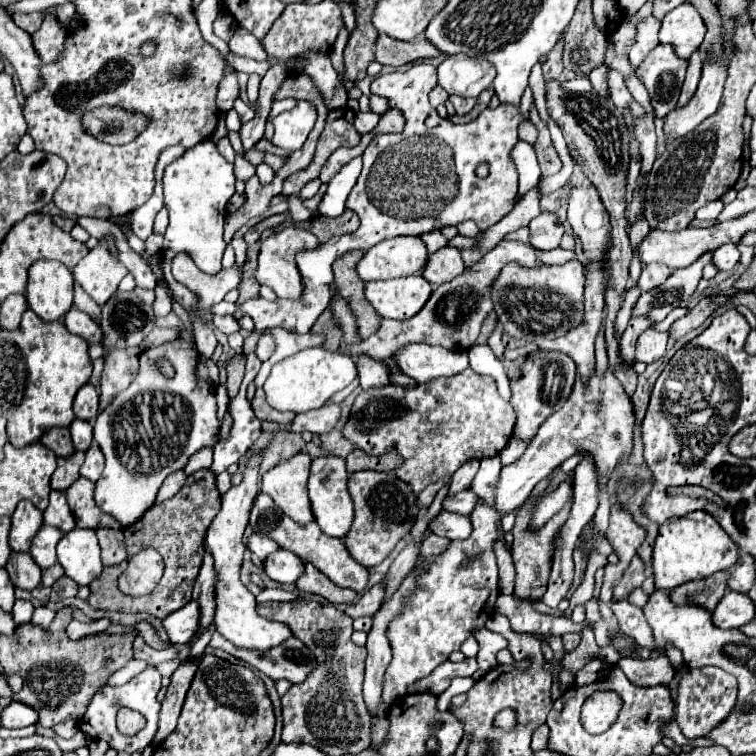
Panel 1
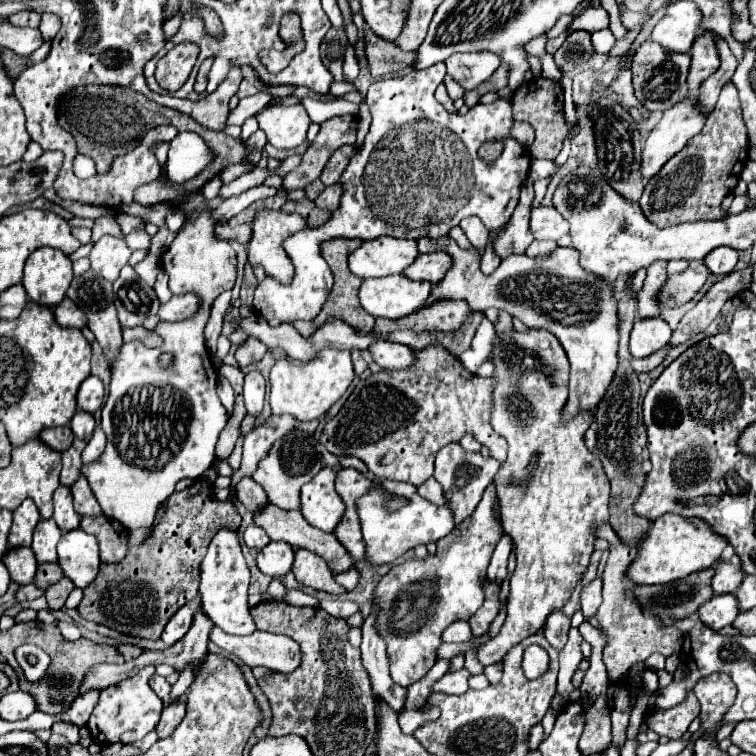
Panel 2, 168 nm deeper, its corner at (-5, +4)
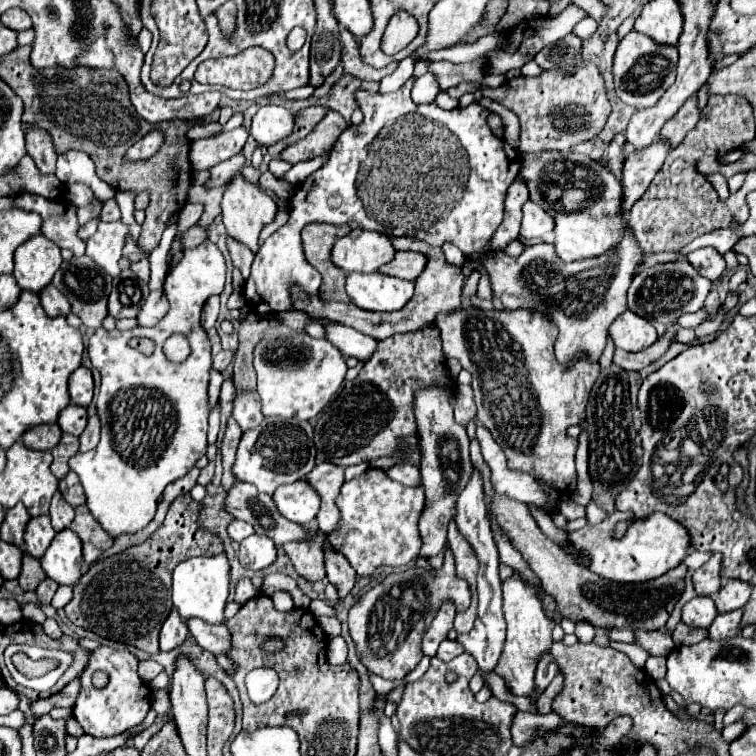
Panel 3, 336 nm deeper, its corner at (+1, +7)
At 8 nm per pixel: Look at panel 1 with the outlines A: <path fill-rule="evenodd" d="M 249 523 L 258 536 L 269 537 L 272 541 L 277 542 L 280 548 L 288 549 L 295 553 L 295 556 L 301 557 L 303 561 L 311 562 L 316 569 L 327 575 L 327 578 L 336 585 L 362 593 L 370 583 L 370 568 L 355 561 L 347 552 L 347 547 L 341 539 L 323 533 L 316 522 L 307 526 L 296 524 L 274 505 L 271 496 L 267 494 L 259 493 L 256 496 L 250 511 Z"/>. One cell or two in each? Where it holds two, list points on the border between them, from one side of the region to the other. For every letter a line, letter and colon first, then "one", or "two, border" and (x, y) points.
A: one

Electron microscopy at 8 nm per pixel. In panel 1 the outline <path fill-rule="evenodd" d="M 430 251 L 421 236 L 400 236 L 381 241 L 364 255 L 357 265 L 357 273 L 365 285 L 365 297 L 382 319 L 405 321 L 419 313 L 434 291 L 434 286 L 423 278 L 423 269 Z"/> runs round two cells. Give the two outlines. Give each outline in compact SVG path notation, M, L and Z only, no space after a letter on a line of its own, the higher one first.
M421 236L395 237L364 251L357 273L363 282L422 275L429 257L430 251Z
M422 275L366 282L365 297L382 319L405 321L419 313L434 286Z

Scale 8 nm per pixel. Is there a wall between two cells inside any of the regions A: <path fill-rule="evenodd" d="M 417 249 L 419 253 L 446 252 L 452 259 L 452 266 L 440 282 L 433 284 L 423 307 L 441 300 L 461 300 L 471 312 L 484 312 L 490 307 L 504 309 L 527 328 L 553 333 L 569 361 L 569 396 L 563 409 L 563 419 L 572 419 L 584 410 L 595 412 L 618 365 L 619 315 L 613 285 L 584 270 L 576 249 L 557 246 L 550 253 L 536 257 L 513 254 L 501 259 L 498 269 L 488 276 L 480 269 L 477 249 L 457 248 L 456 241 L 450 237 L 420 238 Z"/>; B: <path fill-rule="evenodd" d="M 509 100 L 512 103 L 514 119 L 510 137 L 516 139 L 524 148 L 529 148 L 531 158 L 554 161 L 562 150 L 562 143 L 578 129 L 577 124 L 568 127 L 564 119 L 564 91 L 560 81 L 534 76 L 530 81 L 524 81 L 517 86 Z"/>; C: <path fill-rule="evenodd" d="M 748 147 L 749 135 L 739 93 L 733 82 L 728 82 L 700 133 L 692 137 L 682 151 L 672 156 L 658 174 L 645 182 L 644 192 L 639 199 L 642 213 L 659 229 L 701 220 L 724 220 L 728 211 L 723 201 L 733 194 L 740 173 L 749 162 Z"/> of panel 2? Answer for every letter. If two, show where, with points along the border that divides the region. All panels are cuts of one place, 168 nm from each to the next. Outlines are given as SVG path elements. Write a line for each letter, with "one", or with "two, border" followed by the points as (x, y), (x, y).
A: one
B: two, border (514, 120), (526, 121), (533, 128), (534, 136), (529, 148)
C: one

